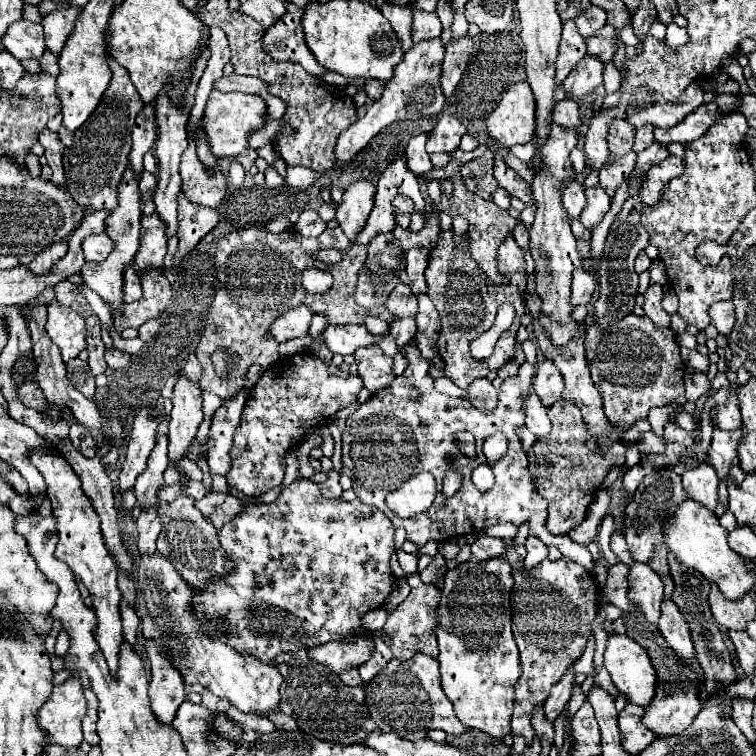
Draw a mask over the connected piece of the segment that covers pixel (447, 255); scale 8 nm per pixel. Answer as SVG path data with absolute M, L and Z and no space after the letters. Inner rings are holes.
M443 231L439 241L437 241L437 247L431 251L431 257L429 257L427 295L435 303L439 317L441 317L437 351L445 363L445 375L461 389L467 389L473 379L487 377L491 371L501 369L507 361L513 359L513 353L515 353L515 331L519 327L519 319L525 315L523 291L525 291L527 275L525 275L523 251L519 249L519 245L515 243L513 237L505 239L505 243L501 243L501 251L497 253L497 261L499 261L503 275L513 279L509 283L509 287L485 287L485 275L481 275L481 271L477 271L477 263L473 263L473 259L469 259L467 235L463 237L463 243L461 243L461 249L457 251L457 255L453 255L453 233ZM503 303L511 303L515 307L513 327L511 327L511 331L501 333L497 347L495 347L495 353L489 359L475 361L469 355L469 343L493 327L497 309Z

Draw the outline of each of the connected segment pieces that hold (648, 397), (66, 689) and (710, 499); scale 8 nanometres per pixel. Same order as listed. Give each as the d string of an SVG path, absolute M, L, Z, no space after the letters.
M631 313L623 321L611 325L609 331L601 331L601 329L589 325L587 337L585 337L585 349L587 349L587 363L589 363L593 383L603 397L605 415L611 421L611 425L615 425L615 427L627 429L627 427L635 425L635 421L647 419L649 409L669 407L685 391L685 387L683 387L685 363L679 355L679 345L677 345L675 333L669 327L657 327L649 317L637 317Z
M71 677L55 685L49 699L37 711L37 723L47 735L49 743L63 747L79 747L83 741L81 719L85 715L83 685Z
M703 463L691 471L685 471L683 473L683 487L691 499L699 501L707 509L713 511L717 507L719 479L717 479L717 473L713 471L713 467L707 467L707 463Z

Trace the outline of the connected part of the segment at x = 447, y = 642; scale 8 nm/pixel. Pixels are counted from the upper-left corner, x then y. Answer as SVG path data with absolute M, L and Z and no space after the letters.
M489 559L489 563L469 563L457 565L443 579L443 593L439 603L439 667L443 691L455 707L457 719L469 729L479 729L495 739L511 735L511 713L513 713L513 685L521 677L521 663L517 643L511 633L511 611L509 599L513 589L511 565L505 559Z

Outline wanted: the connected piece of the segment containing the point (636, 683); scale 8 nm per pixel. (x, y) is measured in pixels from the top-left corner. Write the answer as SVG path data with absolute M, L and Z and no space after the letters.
M611 635L605 649L605 669L611 673L615 687L627 695L629 703L641 705L645 709L651 705L655 697L655 687L657 687L657 671L653 669L645 647L641 647L627 635Z

